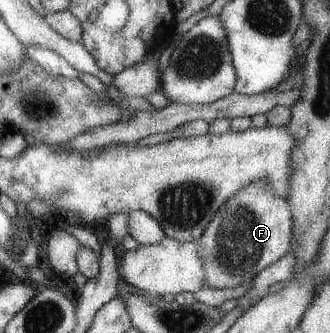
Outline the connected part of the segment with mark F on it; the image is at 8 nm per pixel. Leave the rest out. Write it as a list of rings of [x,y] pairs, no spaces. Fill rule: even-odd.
[[[259,180],[257,184],[251,182],[243,186],[235,196],[225,200],[225,204],[219,208],[215,218],[209,222],[199,241],[199,256],[203,264],[203,274],[205,274],[205,287],[215,290],[226,290],[250,285],[265,268],[272,266],[290,252],[293,240],[293,216],[290,205],[279,198],[273,196],[271,188]]]

